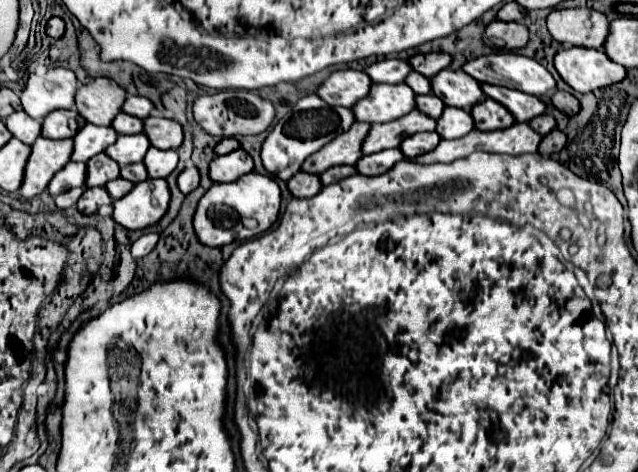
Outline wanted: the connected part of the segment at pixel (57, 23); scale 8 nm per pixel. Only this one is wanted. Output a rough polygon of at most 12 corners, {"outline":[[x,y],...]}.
{"outline":[[50,18],[46,34],[60,38],[64,34],[64,20]]}

